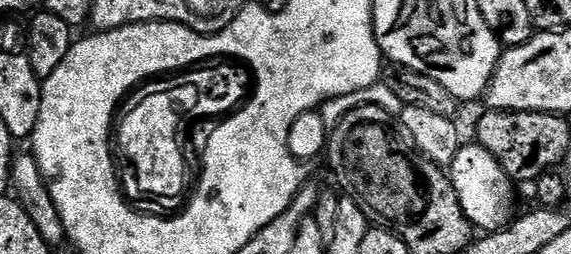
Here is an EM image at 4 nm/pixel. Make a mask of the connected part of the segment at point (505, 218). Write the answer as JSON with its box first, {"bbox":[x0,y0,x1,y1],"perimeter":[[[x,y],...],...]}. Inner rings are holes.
{"bbox":[448,142,515,234],"perimeter":[[[474,142],[468,146],[461,145],[453,158],[448,177],[457,193],[461,210],[475,229],[480,228],[486,234],[494,233],[513,221],[515,211],[513,212],[512,202],[515,185],[487,149]]]}

